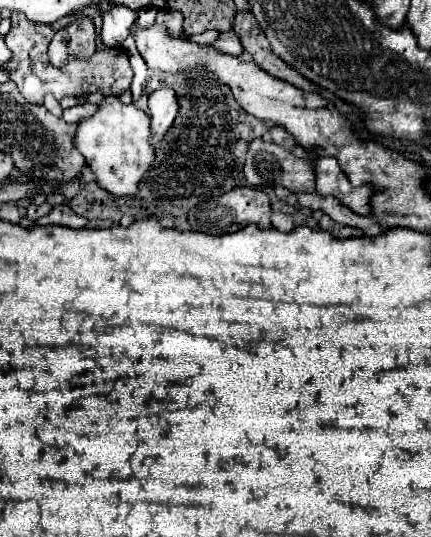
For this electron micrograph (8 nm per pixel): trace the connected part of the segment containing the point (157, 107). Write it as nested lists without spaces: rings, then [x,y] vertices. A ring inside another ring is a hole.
[[[159,88],[149,94],[149,112],[151,112],[151,134],[163,138],[177,114],[177,98],[171,88]]]

